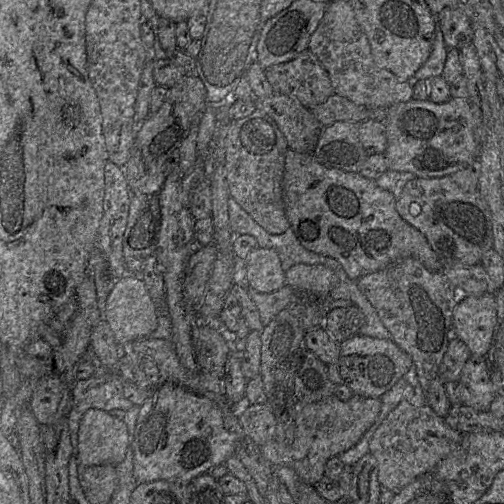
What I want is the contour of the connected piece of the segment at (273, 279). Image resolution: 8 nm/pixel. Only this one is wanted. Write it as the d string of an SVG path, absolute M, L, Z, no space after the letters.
M256 247L243 261L244 279L251 290L274 292L286 285L278 253L272 248Z

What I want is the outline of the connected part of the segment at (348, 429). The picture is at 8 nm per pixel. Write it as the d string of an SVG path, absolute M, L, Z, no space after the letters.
M356 394L348 400L342 400L335 395L305 404L299 400L297 429L293 443L286 445L272 440L260 446L262 455L274 466L284 465L293 469L302 482L315 485L325 475L328 460L356 445L375 422L380 409L380 398Z

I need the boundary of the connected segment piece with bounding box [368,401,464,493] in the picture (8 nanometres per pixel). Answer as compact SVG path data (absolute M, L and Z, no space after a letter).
M401 401L377 428L369 444L368 453L377 460L379 484L394 493L399 492L421 475L433 472L445 457L459 447L463 436L461 432L452 429L445 418L437 415L429 405L416 407L407 401Z

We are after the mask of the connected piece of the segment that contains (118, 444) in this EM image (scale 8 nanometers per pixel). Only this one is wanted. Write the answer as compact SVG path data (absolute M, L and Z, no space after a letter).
M89 409L80 421L78 461L84 466L115 466L124 460L132 441L123 419L101 409Z

